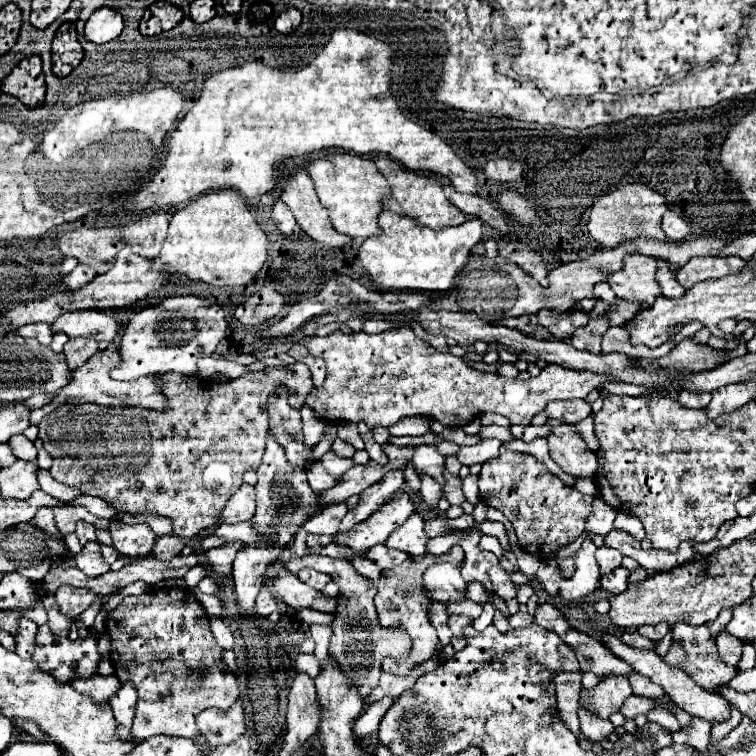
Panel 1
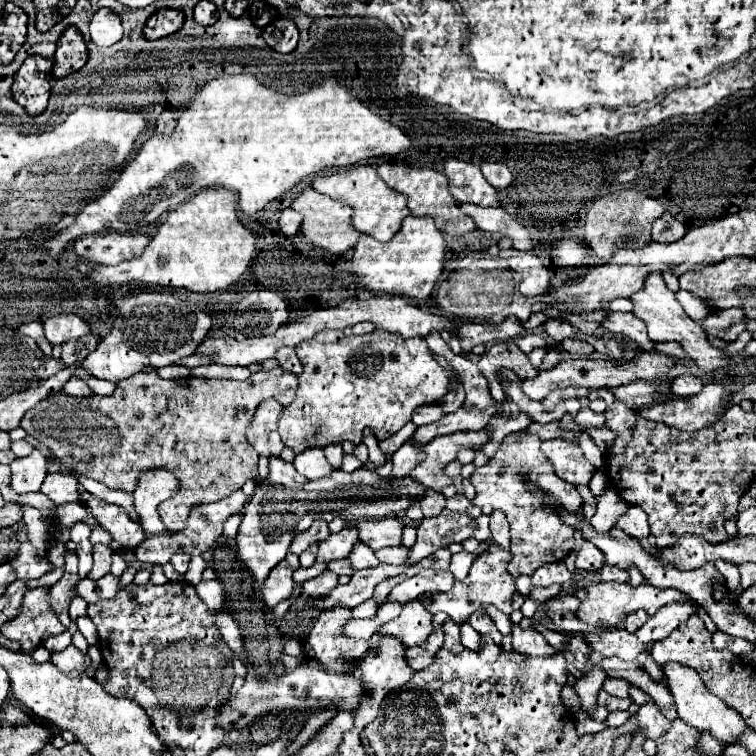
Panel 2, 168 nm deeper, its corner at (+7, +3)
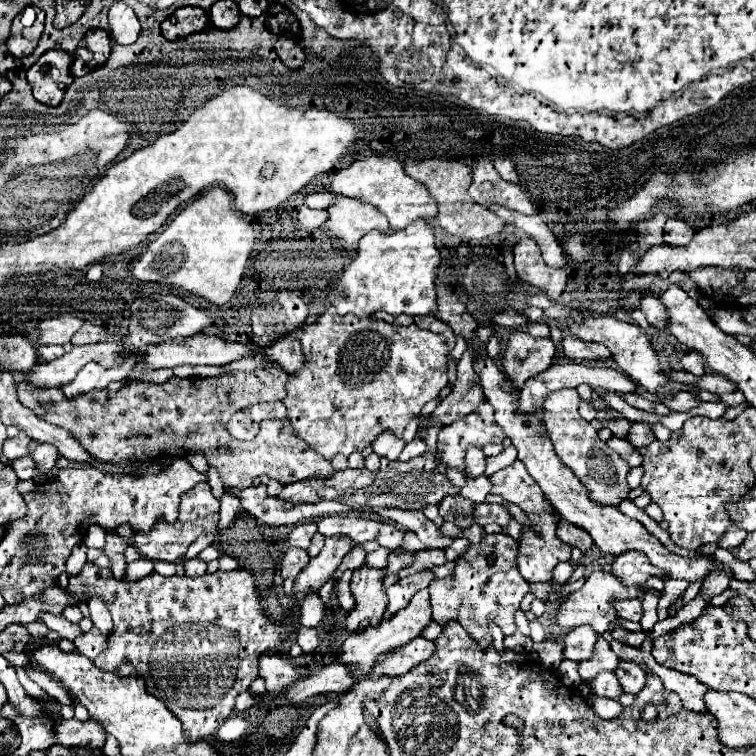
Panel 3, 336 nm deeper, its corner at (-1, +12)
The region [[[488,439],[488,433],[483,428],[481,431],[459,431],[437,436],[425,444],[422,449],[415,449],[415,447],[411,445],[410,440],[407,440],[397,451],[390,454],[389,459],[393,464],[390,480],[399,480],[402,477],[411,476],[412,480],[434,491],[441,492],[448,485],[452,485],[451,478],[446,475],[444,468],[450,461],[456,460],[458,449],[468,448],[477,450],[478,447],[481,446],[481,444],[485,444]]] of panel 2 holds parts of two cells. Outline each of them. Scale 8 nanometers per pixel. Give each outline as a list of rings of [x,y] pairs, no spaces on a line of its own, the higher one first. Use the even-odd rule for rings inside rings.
[[[484,428],[481,431],[459,431],[435,437],[422,447],[422,461],[411,470],[411,479],[434,491],[443,491],[448,485],[452,485],[444,468],[450,461],[456,460],[458,449],[477,450],[488,439]]]
[[[410,440],[405,441],[397,451],[390,454],[389,459],[392,461],[393,470],[390,480],[399,480],[402,477],[410,476],[418,462],[422,461],[423,450],[415,449]]]

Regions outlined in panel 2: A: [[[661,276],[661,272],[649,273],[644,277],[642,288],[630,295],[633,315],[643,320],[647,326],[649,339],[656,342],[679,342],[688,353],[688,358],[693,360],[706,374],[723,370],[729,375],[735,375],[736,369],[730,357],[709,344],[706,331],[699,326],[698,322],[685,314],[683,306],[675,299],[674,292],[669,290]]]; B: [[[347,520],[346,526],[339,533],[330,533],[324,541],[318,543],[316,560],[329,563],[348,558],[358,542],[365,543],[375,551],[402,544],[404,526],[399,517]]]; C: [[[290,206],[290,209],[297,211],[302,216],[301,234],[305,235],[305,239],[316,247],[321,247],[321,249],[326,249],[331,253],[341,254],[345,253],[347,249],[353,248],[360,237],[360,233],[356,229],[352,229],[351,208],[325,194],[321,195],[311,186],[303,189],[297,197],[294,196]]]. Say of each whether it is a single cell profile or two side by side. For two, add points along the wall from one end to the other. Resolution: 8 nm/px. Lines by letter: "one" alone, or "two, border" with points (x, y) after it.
A: one
B: two, border (346, 526), (355, 525), (358, 528), (360, 541)
C: one

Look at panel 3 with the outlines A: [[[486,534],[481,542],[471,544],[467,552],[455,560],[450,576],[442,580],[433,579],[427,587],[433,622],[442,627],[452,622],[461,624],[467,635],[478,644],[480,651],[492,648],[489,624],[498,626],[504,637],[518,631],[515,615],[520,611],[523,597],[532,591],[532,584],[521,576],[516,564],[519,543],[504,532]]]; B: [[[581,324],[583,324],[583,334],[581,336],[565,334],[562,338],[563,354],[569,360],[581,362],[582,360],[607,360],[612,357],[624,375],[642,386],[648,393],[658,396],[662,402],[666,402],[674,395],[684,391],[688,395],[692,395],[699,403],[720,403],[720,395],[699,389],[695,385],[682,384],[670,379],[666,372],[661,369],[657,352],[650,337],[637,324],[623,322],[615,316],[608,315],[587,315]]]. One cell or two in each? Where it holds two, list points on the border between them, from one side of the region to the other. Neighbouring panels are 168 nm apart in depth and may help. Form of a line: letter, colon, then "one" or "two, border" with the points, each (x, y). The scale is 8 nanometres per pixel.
A: one
B: two, border (572, 337), (601, 343), (608, 349), (611, 356)

